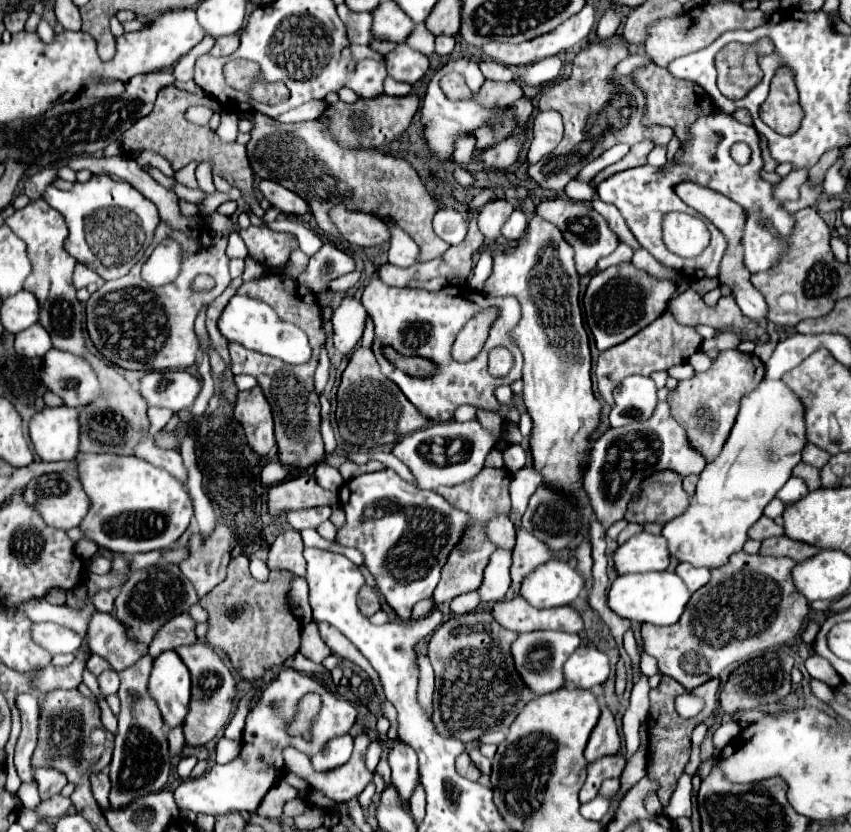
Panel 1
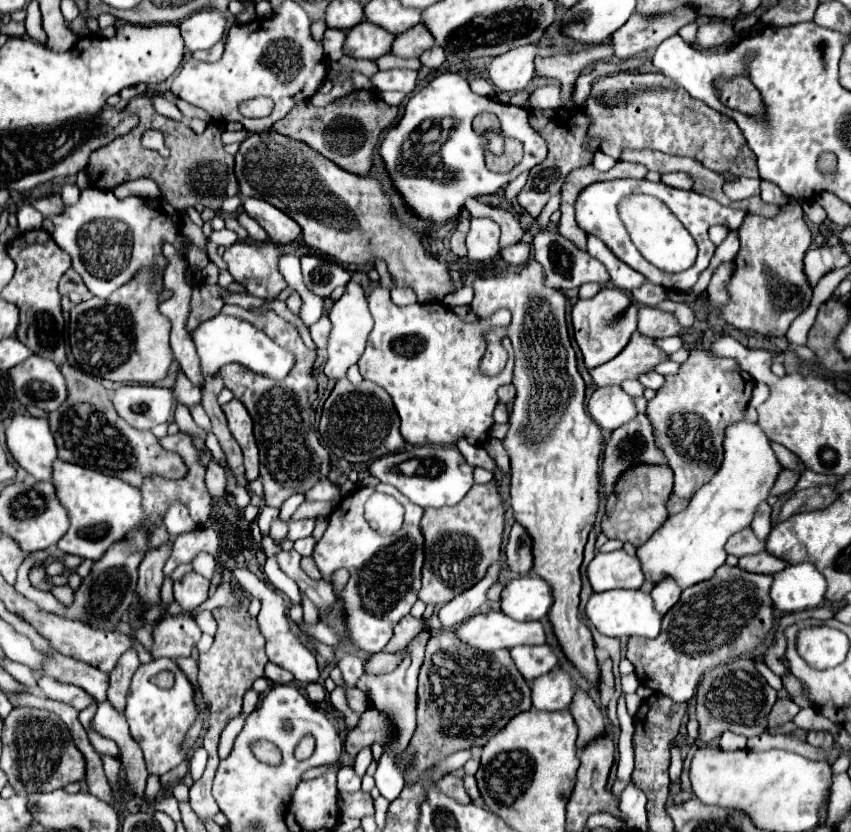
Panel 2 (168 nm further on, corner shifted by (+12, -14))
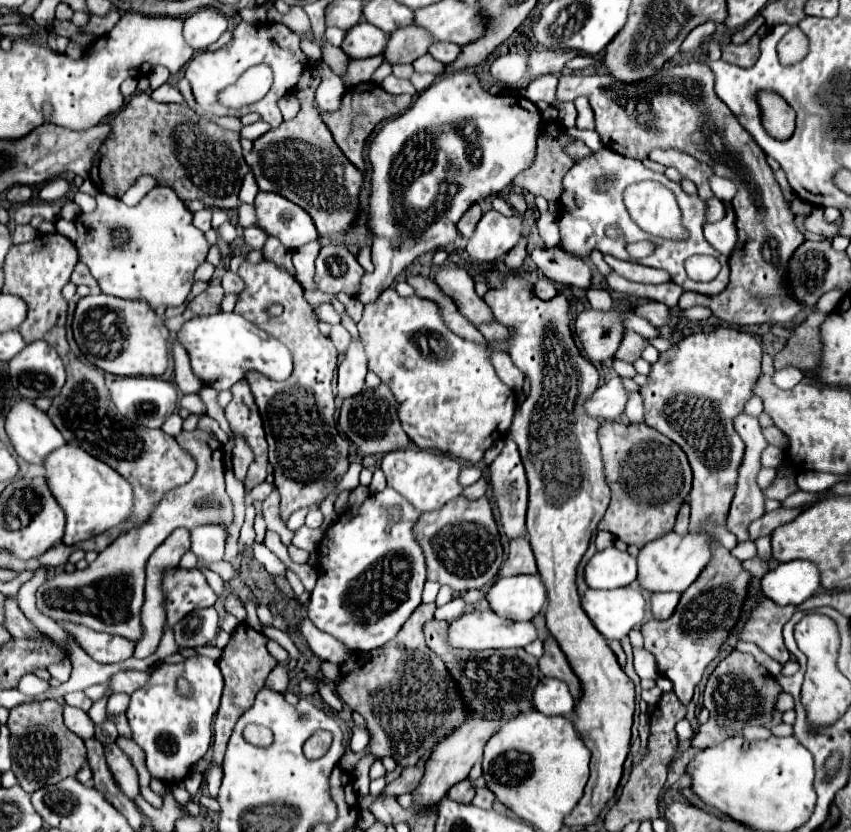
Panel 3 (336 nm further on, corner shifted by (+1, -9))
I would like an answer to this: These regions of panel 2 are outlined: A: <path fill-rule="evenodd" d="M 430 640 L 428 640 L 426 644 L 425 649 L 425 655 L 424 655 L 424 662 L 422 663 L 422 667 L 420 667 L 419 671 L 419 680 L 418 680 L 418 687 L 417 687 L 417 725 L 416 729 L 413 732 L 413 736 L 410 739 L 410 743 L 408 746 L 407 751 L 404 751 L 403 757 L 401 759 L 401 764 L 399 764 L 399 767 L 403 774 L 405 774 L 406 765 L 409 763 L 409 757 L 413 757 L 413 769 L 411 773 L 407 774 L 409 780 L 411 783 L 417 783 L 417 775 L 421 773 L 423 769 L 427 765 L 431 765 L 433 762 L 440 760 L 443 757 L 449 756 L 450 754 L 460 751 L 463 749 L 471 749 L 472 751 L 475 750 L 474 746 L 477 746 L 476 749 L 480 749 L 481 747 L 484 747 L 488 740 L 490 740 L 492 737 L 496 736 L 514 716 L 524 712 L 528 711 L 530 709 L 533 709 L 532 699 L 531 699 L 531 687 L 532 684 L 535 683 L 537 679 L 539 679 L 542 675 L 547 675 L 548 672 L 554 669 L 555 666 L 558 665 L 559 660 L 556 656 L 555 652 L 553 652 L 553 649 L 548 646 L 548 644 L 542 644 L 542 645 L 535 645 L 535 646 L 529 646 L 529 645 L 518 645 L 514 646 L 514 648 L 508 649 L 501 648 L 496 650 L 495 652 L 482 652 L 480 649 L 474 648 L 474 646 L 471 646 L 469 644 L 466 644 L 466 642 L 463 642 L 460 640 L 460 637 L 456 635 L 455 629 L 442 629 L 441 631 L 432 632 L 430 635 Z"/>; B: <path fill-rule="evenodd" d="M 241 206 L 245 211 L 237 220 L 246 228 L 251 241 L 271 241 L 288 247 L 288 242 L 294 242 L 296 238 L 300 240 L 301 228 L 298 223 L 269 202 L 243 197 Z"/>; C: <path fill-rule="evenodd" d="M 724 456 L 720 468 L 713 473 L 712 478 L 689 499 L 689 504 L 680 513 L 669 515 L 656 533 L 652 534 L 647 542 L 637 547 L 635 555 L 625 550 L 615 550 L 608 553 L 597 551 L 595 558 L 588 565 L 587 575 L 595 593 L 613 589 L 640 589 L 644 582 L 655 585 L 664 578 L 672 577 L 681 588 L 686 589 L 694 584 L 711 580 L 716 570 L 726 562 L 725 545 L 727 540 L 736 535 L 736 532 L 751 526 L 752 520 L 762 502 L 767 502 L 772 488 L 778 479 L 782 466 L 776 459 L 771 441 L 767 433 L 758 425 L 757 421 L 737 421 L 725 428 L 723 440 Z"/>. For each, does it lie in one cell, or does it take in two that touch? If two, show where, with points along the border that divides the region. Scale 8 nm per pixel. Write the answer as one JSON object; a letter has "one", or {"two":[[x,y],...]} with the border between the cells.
{"A":{"two":[[509,651],[512,663],[530,687]]},"B":{"two":[[245,210],[267,233],[269,240]]},"C":{"two":[[636,554],[641,567],[645,580]]}}

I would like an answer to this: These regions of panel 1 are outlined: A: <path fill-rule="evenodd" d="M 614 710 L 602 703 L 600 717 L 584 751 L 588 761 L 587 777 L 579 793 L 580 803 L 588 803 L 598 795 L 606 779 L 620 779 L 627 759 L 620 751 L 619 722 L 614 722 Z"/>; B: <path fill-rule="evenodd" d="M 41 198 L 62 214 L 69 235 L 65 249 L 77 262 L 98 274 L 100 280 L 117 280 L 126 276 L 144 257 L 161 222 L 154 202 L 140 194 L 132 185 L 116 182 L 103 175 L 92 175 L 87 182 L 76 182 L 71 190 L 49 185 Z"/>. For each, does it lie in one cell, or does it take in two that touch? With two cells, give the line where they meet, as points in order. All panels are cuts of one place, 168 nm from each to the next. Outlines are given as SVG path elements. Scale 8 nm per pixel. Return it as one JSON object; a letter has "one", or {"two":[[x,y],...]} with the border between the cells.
{"A":{"two":[[618,753],[602,756],[589,763]]},"B":"one"}

